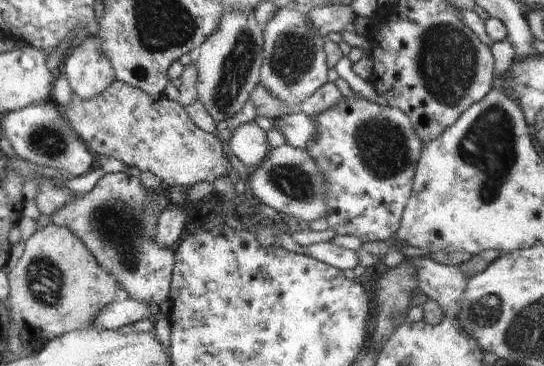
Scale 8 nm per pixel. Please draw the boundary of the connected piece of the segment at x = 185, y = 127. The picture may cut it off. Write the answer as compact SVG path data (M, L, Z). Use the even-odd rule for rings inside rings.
M115 79L106 91L90 99L72 95L70 105L56 104L56 109L68 121L68 125L80 137L88 151L96 157L114 157L128 167L138 167L141 172L153 173L170 187L183 187L187 190L200 181L213 184L216 179L228 178L231 167L236 165L227 153L224 143L214 135L202 131L178 102L168 99L165 95L153 97L120 80Z

